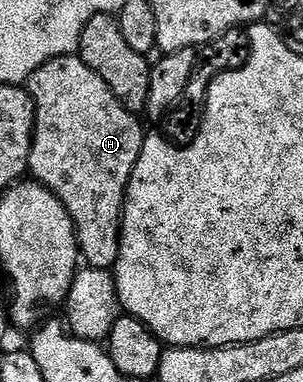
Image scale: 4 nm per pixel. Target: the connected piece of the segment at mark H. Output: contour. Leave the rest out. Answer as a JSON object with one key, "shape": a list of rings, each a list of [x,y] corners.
{"shape":[[[78,54],[45,61],[45,65],[41,65],[41,69],[37,69],[37,73],[33,73],[27,78],[25,86],[27,92],[31,94],[31,100],[35,102],[35,132],[29,153],[30,178],[41,184],[42,187],[50,189],[69,213],[75,226],[75,236],[79,242],[82,262],[88,267],[111,271],[119,256],[119,225],[123,221],[123,202],[127,196],[127,186],[131,180],[133,169],[137,165],[137,157],[141,157],[141,145],[145,138],[145,130],[143,131],[142,125],[139,124],[140,116],[136,112],[130,111],[128,107],[124,107],[123,102],[113,93],[113,89],[109,89],[109,85],[105,85],[105,81],[101,81],[101,77],[97,77],[97,73],[93,73],[93,69],[89,69],[89,65],[85,65],[85,61],[81,61]]]}

